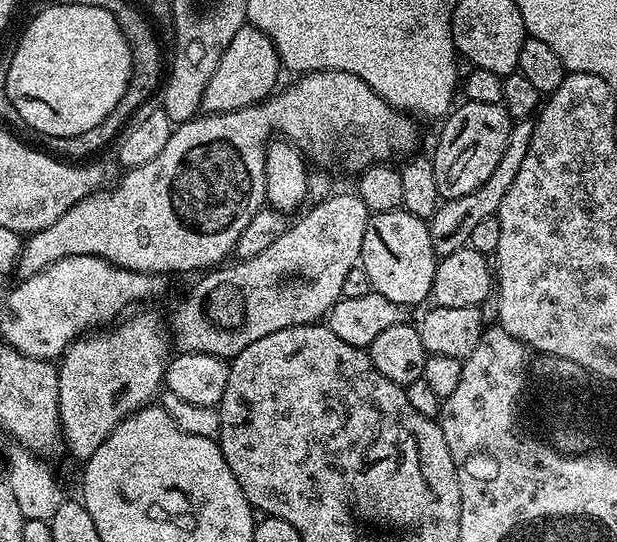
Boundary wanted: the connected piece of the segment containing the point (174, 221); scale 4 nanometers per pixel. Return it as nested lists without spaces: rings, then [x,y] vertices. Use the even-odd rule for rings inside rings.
[[[324,69],[323,71],[315,71],[314,73],[306,73],[298,76],[294,81],[297,82],[295,82],[294,85],[287,86],[285,90],[282,88],[276,95],[270,95],[266,97],[265,100],[258,101],[255,105],[243,107],[239,111],[210,113],[202,116],[200,119],[180,122],[180,124],[174,128],[171,139],[167,139],[167,147],[163,147],[163,151],[159,151],[159,155],[155,155],[155,159],[151,159],[151,163],[128,170],[128,172],[124,174],[126,177],[123,178],[114,189],[107,187],[102,191],[90,193],[88,197],[85,197],[79,203],[75,203],[75,207],[71,207],[66,213],[59,215],[59,219],[55,219],[55,223],[51,223],[51,227],[41,229],[37,233],[32,234],[21,246],[21,258],[17,261],[16,276],[21,279],[30,277],[39,271],[43,271],[47,266],[55,263],[59,259],[67,259],[75,255],[102,257],[105,261],[110,261],[112,265],[118,265],[120,268],[130,269],[133,272],[158,275],[168,275],[167,273],[189,273],[192,269],[205,271],[210,267],[220,266],[222,262],[226,260],[224,257],[227,256],[228,253],[232,254],[234,250],[236,250],[237,240],[243,235],[243,231],[247,231],[247,225],[255,219],[257,212],[266,204],[265,150],[272,135],[280,135],[284,140],[293,142],[312,164],[313,161],[317,164],[314,166],[325,167],[321,165],[341,164],[347,172],[353,173],[352,175],[360,174],[361,171],[368,168],[369,165],[392,162],[394,160],[392,157],[395,156],[396,153],[410,152],[409,154],[412,154],[414,152],[412,149],[417,145],[418,122],[414,120],[410,114],[402,113],[401,110],[395,108],[393,105],[388,105],[376,91],[371,87],[367,87],[367,83],[363,83],[363,79],[359,79],[359,75],[351,75],[347,71]]]

